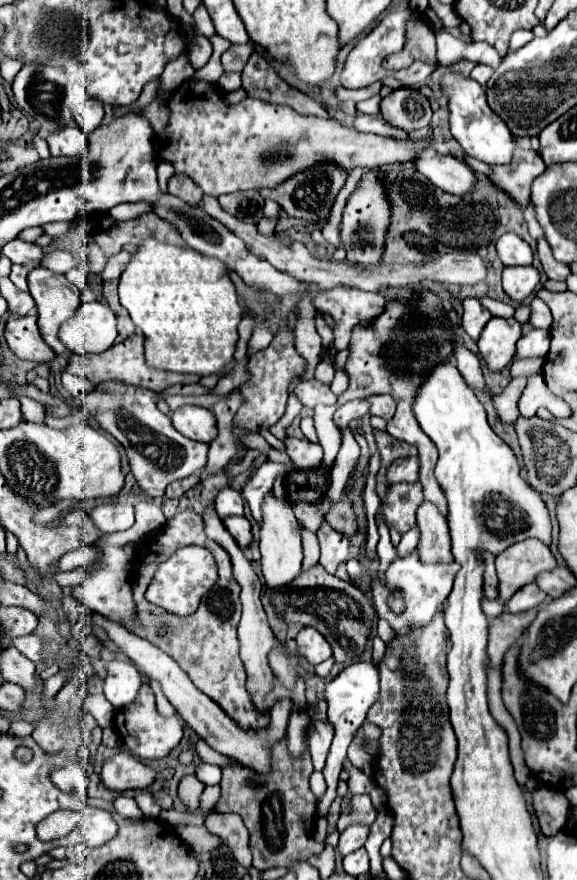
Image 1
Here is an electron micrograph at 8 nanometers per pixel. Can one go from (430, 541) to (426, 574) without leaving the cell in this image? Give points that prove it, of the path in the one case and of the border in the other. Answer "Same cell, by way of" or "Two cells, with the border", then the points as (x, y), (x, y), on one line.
Two cells, with the border (417, 548), (420, 560), (427, 562), (428, 564), (435, 564), (438, 562), (440, 562), (440, 564), (447, 564), (454, 562)

